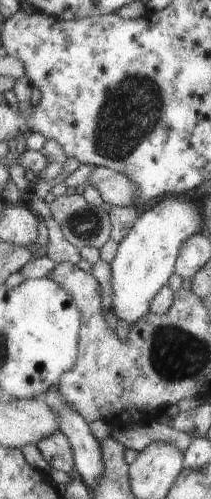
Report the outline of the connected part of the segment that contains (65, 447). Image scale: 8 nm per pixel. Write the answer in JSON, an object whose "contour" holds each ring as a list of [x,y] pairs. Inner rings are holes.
{"contour":[[[57,430],[55,433],[36,443],[45,461],[51,463],[54,469],[61,469],[70,475],[75,475],[74,453],[67,436]]]}

